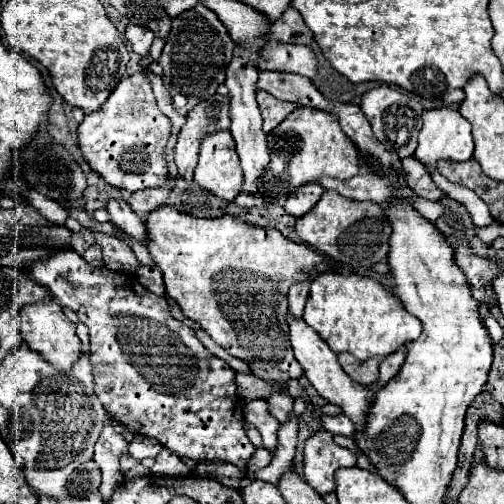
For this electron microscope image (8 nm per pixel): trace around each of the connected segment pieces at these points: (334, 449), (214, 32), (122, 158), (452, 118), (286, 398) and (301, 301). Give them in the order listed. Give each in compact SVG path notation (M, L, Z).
M319 429L313 437L305 441L305 459L303 459L303 475L309 485L313 485L319 495L325 495L335 489L333 473L341 467L355 467L355 455L339 447L333 441L329 431Z
M203 3L187 9L171 21L171 31L165 37L165 47L159 57L163 67L163 83L173 97L177 113L187 115L197 103L215 95L217 85L225 81L225 69L231 63L235 43L231 41L225 25Z
M143 73L121 79L109 99L97 111L85 115L77 135L85 161L105 183L135 193L147 187L163 187L169 181L169 173L165 171L165 147L171 139L171 119L159 111Z
M441 107L441 109L431 109L423 113L423 127L419 133L419 145L415 149L415 157L427 167L431 179L435 181L435 185L445 191L449 197L455 197L455 187L451 183L447 183L445 177L439 175L437 171L437 163L439 161L469 161L473 157L473 139L471 139L471 125L467 123L467 119L461 117L461 113L453 107Z
M273 393L271 397L267 397L267 401L271 403L271 413L273 413L281 423L287 423L287 421L291 419L291 413L293 413L293 397L291 397L291 395Z
M309 281L297 283L289 289L289 313L293 317L301 317L303 315L303 307L307 303L307 295L309 295Z

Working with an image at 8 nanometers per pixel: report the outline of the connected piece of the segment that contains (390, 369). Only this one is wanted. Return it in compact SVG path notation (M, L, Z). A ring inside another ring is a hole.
M403 353L389 355L389 357L385 357L381 361L381 365L379 365L379 385L381 387L385 387L385 383L389 383L399 373L403 361L405 361L405 355Z

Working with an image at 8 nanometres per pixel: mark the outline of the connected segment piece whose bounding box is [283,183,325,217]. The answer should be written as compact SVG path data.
M307 183L305 187L301 187L293 195L289 195L289 199L285 201L283 207L293 217L303 217L305 213L309 213L319 203L323 191L325 189L319 187L319 183Z

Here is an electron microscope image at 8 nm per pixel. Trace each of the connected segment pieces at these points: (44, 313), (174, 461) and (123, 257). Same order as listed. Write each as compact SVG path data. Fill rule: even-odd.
M43 299L43 303L33 303L29 307L21 307L19 319L21 319L23 339L29 345L29 349L41 353L51 365L55 365L57 369L69 369L79 359L81 341L75 333L75 323L71 323L65 317L61 305L57 305L55 299Z
M163 449L157 455L157 463L151 471L157 475L169 475L169 477L187 477L189 475L189 467L183 463L183 459L169 449Z
M93 233L93 235L95 235L95 241L101 245L105 267L121 273L137 273L141 263L137 261L133 249L125 241L111 235L101 235L101 233Z

